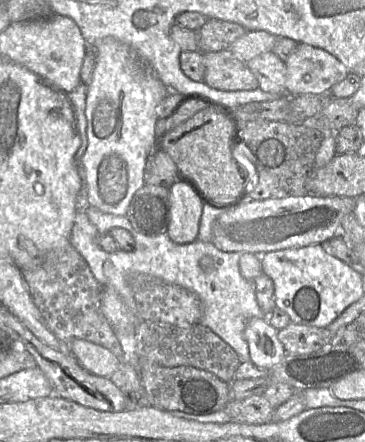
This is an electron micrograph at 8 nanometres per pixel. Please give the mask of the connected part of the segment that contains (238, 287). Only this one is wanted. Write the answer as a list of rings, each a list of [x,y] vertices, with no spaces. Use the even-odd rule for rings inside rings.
[[[85,188],[83,196],[79,199],[79,209],[71,231],[70,243],[87,262],[99,285],[113,288],[127,309],[137,317],[137,305],[128,283],[130,274],[156,277],[194,292],[203,306],[203,316],[199,324],[208,327],[228,343],[236,351],[241,362],[251,361],[244,335],[246,324],[253,317],[268,319],[268,314],[264,315],[257,303],[254,281],[245,279],[240,272],[241,252],[223,251],[215,247],[212,242],[203,242],[199,239],[188,244],[178,244],[173,242],[167,233],[155,236],[143,235],[133,228],[126,216],[104,213],[96,207],[89,206]],[[116,227],[126,229],[133,236],[135,240],[133,251],[119,249],[109,253],[100,247],[99,232],[106,234]]]

